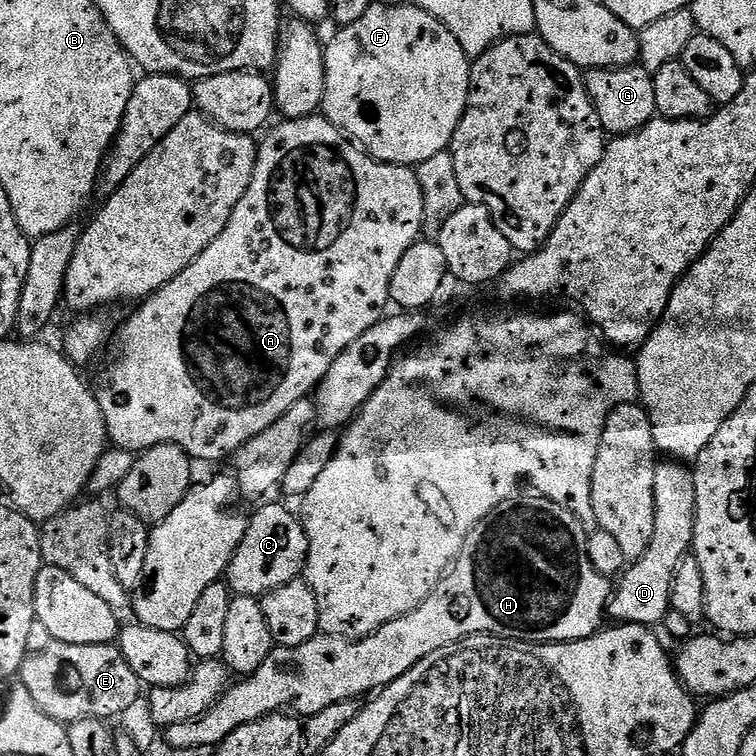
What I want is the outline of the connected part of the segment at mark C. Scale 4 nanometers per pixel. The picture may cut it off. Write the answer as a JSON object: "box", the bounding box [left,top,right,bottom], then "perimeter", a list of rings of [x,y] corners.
{"box":[226,502,308,597],"perimeter":[[[264,502],[256,513],[251,513],[246,538],[234,554],[226,573],[228,591],[233,596],[264,597],[267,592],[286,586],[286,582],[299,580],[308,567],[308,535],[303,519],[280,504]]]}

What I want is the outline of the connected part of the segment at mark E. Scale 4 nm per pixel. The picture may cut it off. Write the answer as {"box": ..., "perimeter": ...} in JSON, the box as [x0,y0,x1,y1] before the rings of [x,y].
{"box":[18,642,142,726],"perimeter":[[[53,642],[46,650],[29,655],[18,678],[30,690],[38,710],[65,726],[86,718],[107,721],[108,716],[134,707],[142,691],[138,674],[130,670],[130,662],[115,643],[74,646]]]}

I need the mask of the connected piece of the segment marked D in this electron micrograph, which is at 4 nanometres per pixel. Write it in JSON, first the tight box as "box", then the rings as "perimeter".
{"box":[606,458,696,626],"perimeter":[[[671,458],[657,463],[654,474],[654,538],[650,538],[646,554],[631,561],[615,585],[606,609],[611,619],[613,616],[613,621],[645,626],[663,625],[664,615],[672,606],[674,574],[692,550],[695,521],[696,495],[692,468]]]}

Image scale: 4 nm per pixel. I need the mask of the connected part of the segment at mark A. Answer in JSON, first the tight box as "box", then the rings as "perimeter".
{"box":[94,114,424,462],"perimeter":[[[323,114],[297,120],[281,119],[279,123],[264,141],[259,141],[254,178],[246,194],[242,194],[242,202],[234,206],[234,214],[230,222],[226,222],[226,230],[222,230],[222,234],[218,234],[218,238],[214,238],[214,242],[210,242],[210,246],[206,246],[200,257],[190,262],[178,278],[166,282],[166,286],[147,297],[137,307],[141,308],[117,332],[115,329],[114,344],[116,340],[120,357],[101,370],[96,384],[94,380],[96,401],[98,406],[102,406],[111,447],[139,454],[159,444],[173,444],[196,462],[235,457],[243,444],[274,426],[274,422],[278,422],[294,402],[309,399],[320,387],[330,366],[334,366],[334,358],[338,358],[350,342],[358,342],[358,338],[362,338],[370,326],[384,319],[389,311],[394,270],[398,268],[398,262],[402,262],[402,254],[421,239],[424,231],[423,194],[417,169],[374,159],[335,128]]]}

